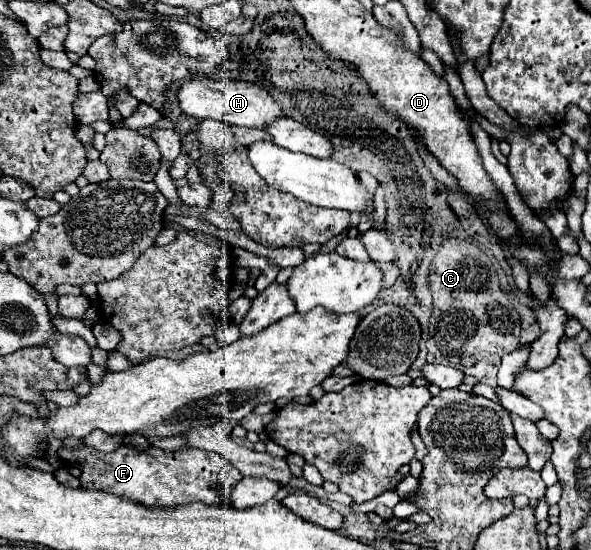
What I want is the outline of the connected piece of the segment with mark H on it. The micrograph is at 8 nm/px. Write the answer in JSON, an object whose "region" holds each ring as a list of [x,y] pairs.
{"region":[[[188,80],[178,90],[180,108],[198,118],[212,118],[224,124],[236,124],[236,126],[248,126],[248,128],[268,128],[270,122],[276,122],[276,118],[282,118],[282,106],[260,86],[250,82],[216,82],[216,80]]]}

